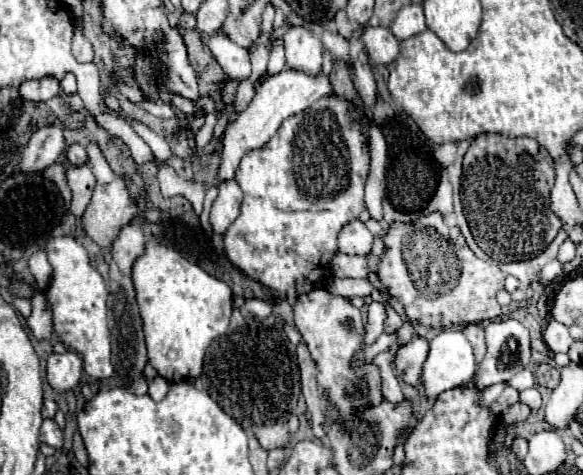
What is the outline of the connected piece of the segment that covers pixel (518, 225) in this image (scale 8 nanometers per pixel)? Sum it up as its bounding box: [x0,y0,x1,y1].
[463,133,561,263]

